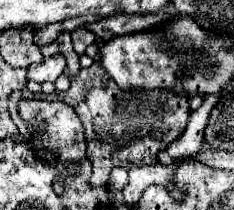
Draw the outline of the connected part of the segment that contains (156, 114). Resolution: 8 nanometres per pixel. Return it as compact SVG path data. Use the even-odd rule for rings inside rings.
M100 59L92 63L88 69L80 69L76 75L70 75L70 89L64 93L54 93L54 95L44 95L48 101L64 101L68 103L76 115L82 119L84 135L86 135L86 149L88 149L88 159L92 161L92 177L90 183L92 187L106 187L110 171L114 167L140 167L140 165L154 165L158 163L158 153L168 149L172 141L176 141L190 117L190 103L188 95L184 91L170 91L170 89L120 89L114 79L104 71L100 65Z

